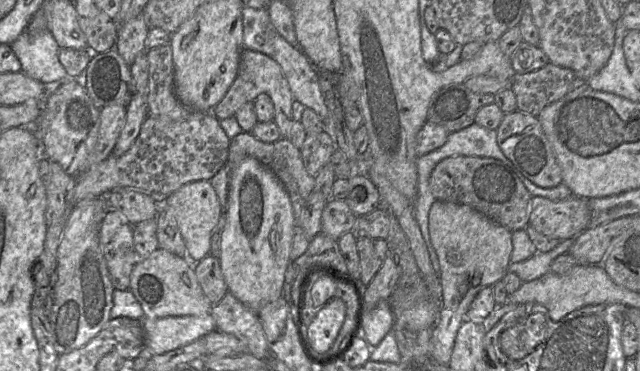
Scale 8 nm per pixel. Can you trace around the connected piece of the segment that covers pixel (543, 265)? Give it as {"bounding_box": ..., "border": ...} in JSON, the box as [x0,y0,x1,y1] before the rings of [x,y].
{"bounding_box":[508,239,574,283],"border":[[[566,239],[560,242],[554,249],[545,252],[537,252],[527,260],[511,263],[508,266],[508,271],[515,273],[522,283],[529,282],[548,274],[552,261],[560,255],[569,252],[574,239]]]}

